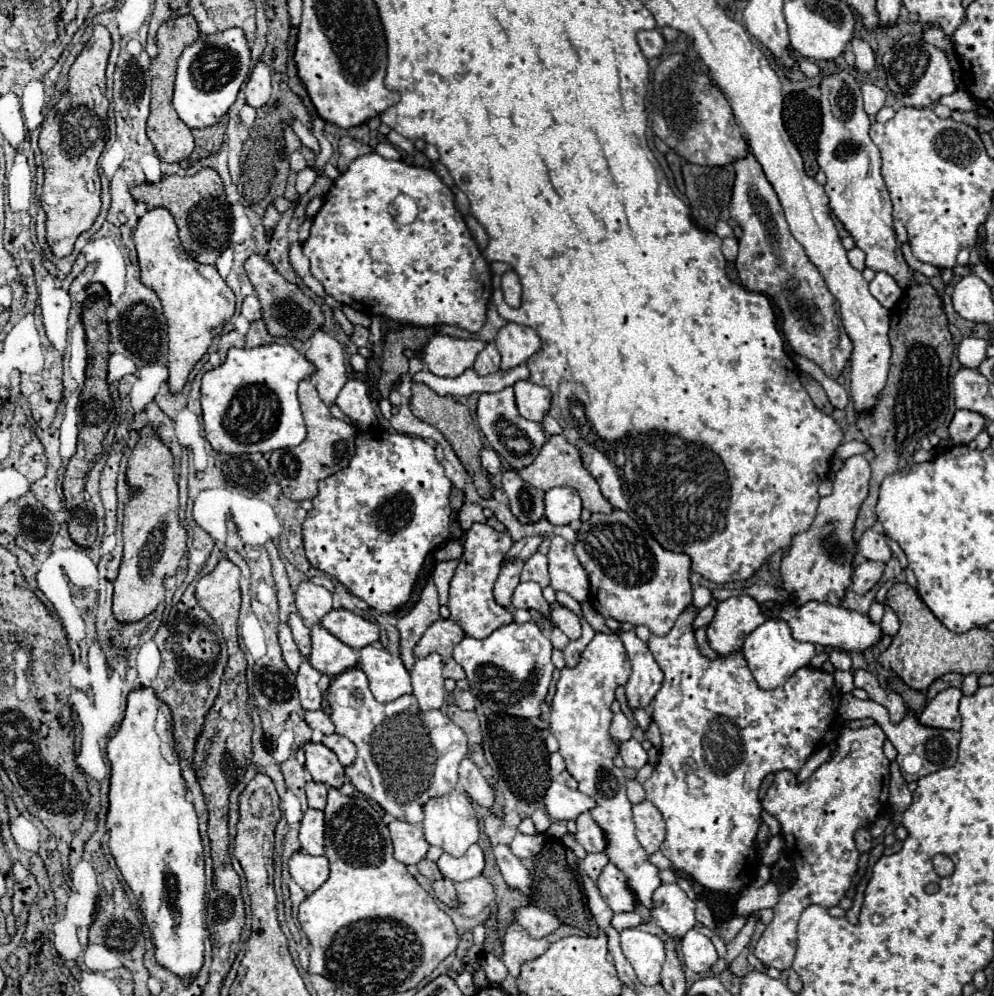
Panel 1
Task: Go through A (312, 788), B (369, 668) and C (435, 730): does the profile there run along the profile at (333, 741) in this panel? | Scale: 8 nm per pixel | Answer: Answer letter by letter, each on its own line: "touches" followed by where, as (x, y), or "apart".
A: apart
B: apart
C: touches (351, 742)

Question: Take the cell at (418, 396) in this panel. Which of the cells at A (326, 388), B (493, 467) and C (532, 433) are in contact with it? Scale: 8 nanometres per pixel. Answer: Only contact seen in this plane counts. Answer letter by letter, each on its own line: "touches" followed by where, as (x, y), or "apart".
A: apart
B: touches (481, 462)
C: touches (480, 432)

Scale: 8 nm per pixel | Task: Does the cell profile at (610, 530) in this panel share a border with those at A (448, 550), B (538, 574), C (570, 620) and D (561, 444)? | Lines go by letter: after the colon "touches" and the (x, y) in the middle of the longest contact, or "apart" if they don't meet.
A: apart
B: apart
C: apart
D: touches (602, 512)

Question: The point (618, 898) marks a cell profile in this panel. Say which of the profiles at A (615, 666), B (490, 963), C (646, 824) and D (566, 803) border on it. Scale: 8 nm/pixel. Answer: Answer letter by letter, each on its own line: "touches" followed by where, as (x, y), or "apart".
A: touches (627, 882)
B: apart
C: apart
D: apart

